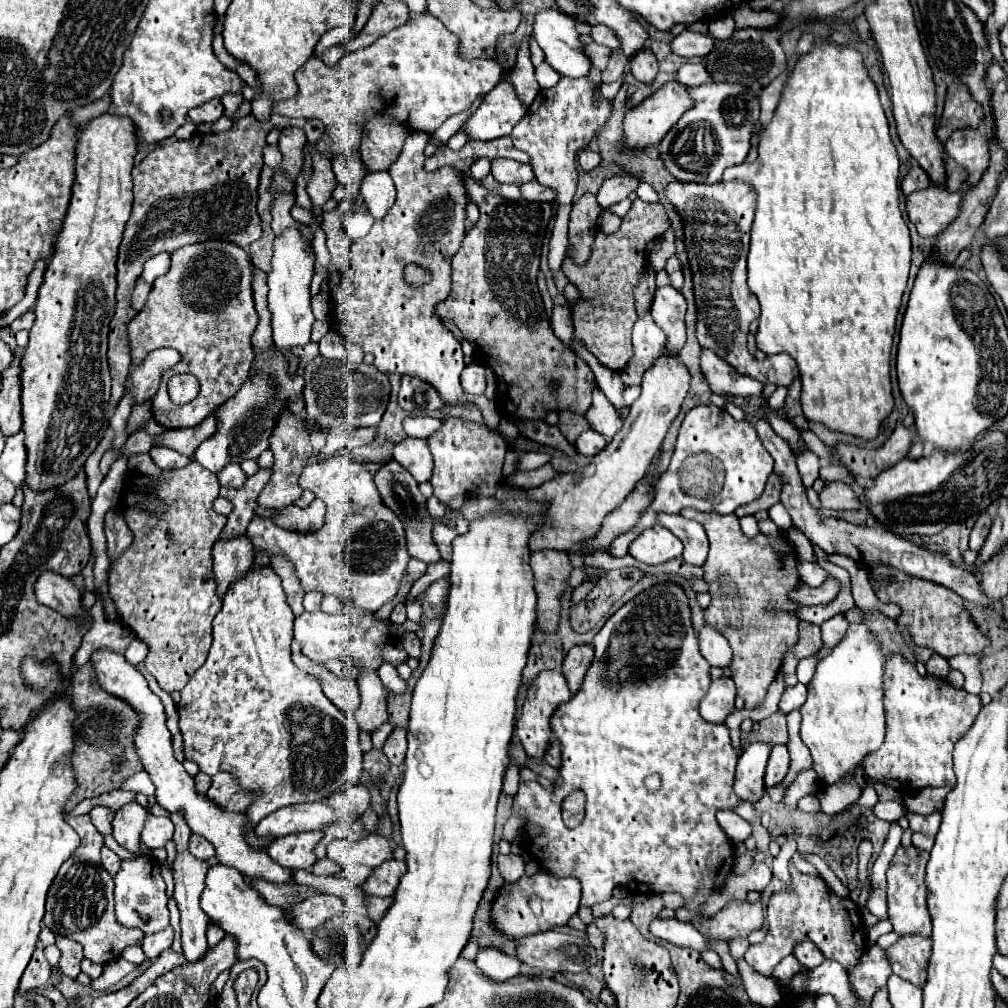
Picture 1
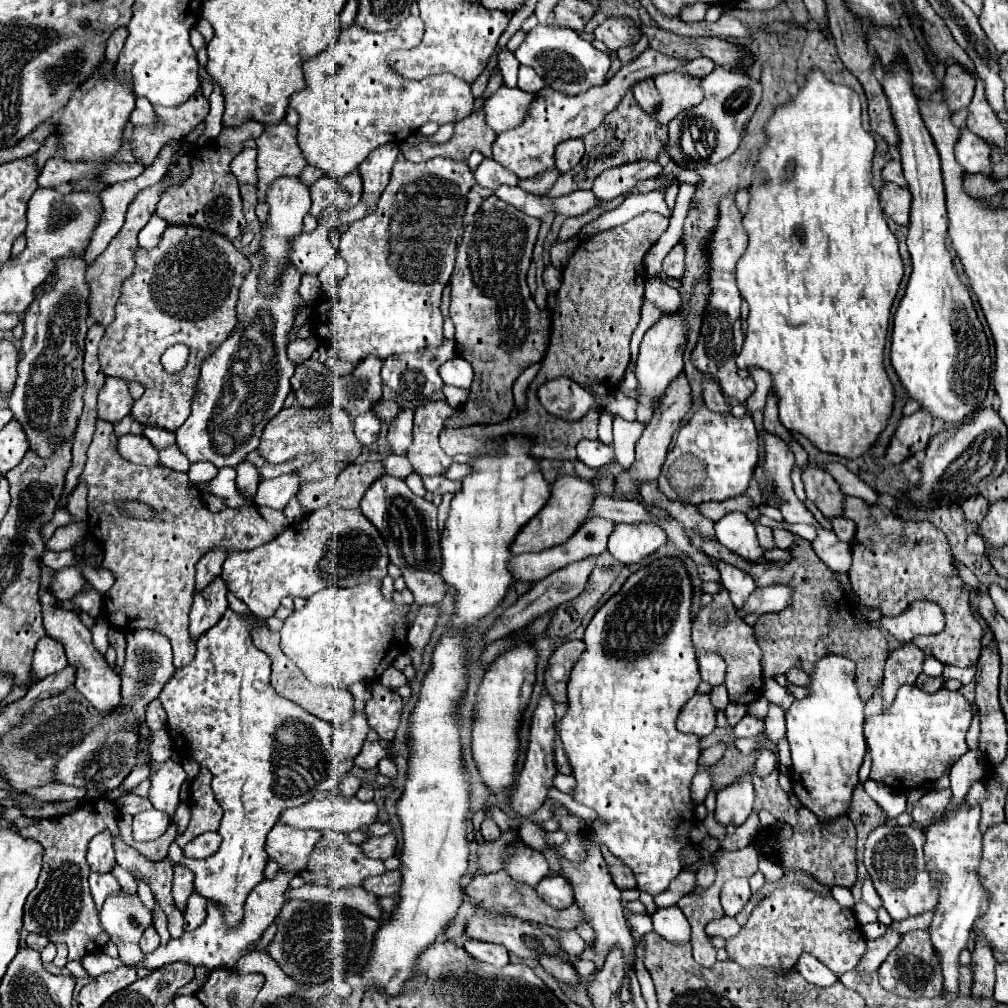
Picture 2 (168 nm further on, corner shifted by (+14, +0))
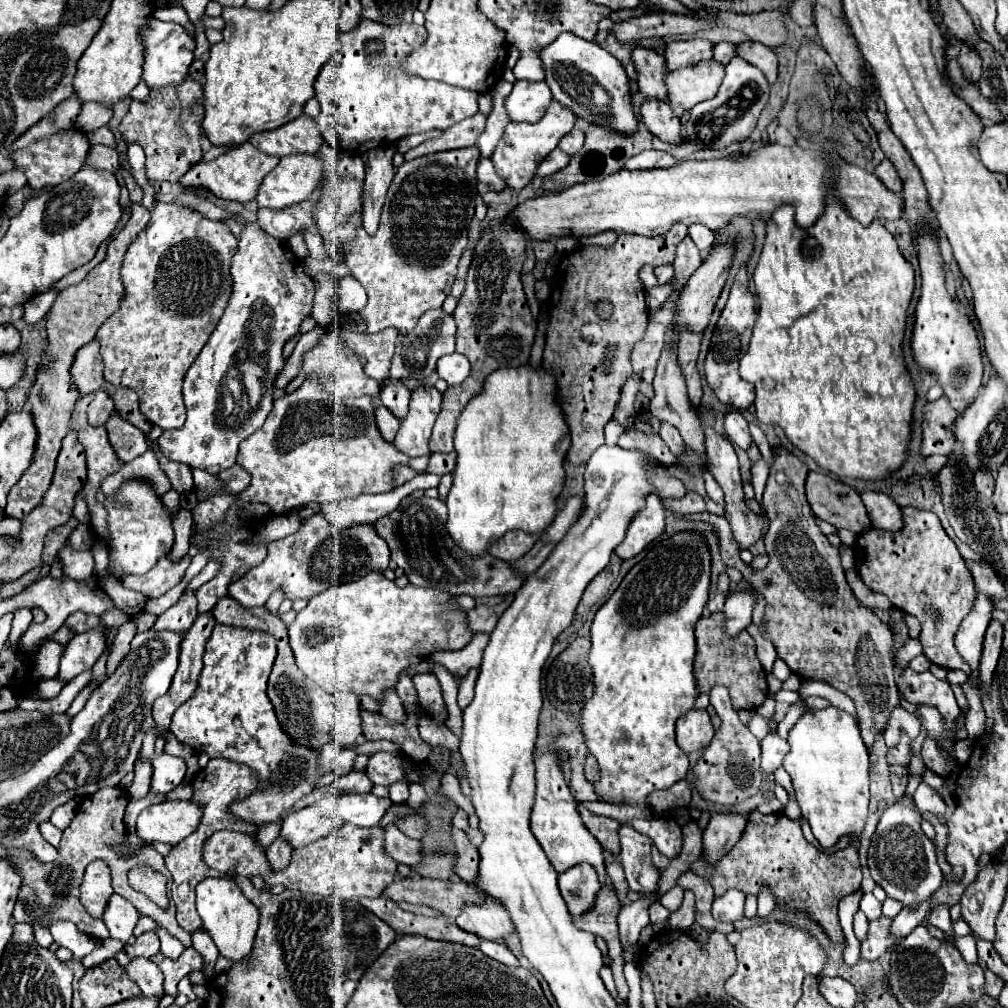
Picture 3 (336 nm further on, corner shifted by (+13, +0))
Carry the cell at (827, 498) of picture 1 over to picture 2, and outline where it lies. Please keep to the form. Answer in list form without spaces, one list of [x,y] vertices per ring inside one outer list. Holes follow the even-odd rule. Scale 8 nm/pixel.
[[[850,495],[844,497],[842,515],[858,525],[854,539],[858,547],[852,547],[854,559],[848,577],[852,583],[852,591],[862,607],[866,611],[878,609],[882,617],[898,617],[914,601],[934,601],[944,611],[944,631],[930,637],[916,637],[912,639],[912,643],[944,665],[974,665],[982,649],[982,627],[972,615],[968,593],[962,591],[962,579],[952,573],[952,551],[946,543],[944,533],[932,523],[904,521],[900,517],[894,517],[892,511],[884,505],[868,505],[862,499]]]

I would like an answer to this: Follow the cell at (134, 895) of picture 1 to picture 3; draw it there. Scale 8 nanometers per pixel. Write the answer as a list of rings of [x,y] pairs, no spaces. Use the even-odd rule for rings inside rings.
[[[141,957],[137,961],[131,961],[131,965],[125,971],[141,987],[141,991],[147,997],[163,997],[165,995],[165,989],[163,989],[163,973],[149,959],[143,959]]]

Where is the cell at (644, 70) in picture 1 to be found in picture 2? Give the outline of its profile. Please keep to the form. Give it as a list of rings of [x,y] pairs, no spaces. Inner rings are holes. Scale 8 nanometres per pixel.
[[[646,77],[644,81],[638,81],[636,85],[632,85],[632,93],[636,101],[642,105],[642,109],[646,109],[648,113],[652,113],[652,109],[656,109],[656,105],[660,103],[652,77]]]

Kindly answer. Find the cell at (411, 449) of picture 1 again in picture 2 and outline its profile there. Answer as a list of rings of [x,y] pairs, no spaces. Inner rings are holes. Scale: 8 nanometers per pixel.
[[[406,409],[400,413],[396,423],[388,427],[386,441],[392,447],[394,455],[406,455],[406,449],[412,445],[412,417],[414,417],[414,411]]]

